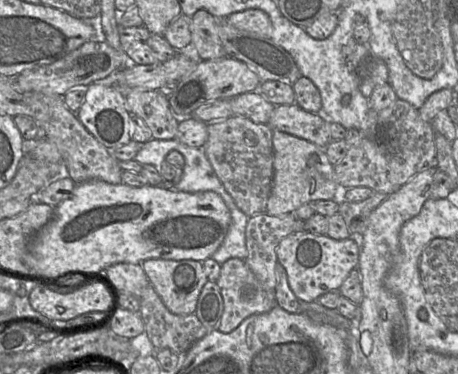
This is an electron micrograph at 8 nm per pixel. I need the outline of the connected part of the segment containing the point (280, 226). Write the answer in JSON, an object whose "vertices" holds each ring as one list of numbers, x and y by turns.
{"vertices":[[266,212,251,216,247,221,245,262,267,291,275,291,276,250,280,241,294,232,295,221,291,213,271,216]]}

